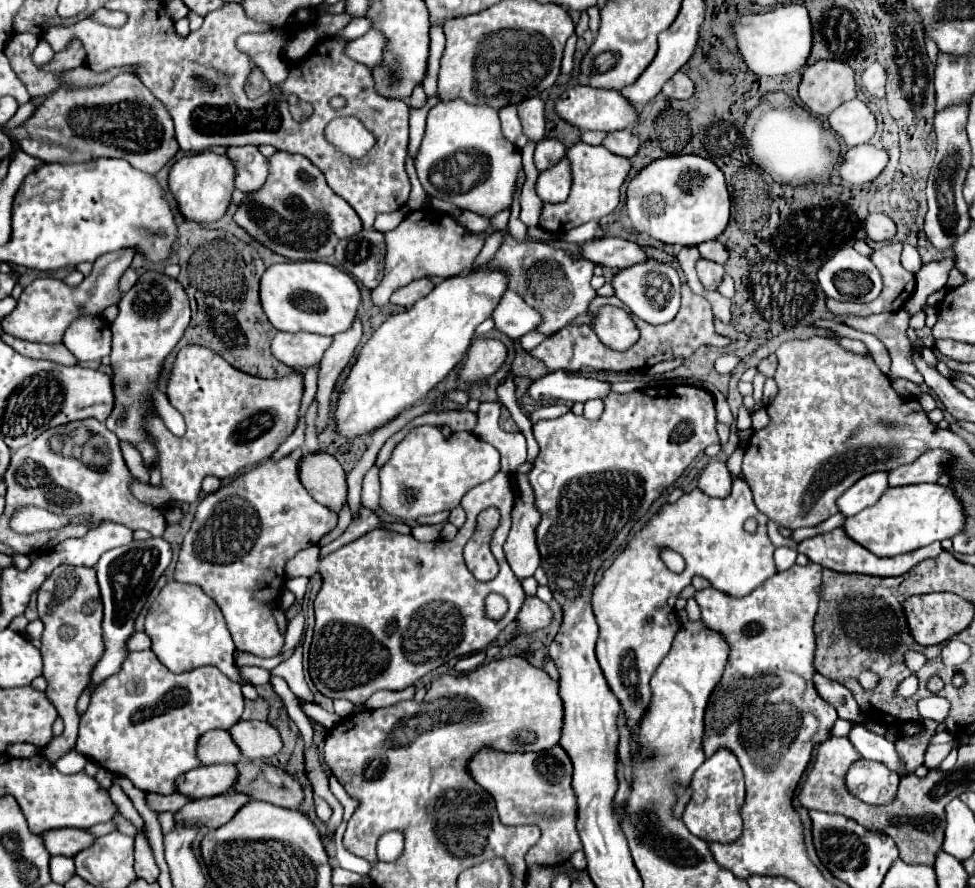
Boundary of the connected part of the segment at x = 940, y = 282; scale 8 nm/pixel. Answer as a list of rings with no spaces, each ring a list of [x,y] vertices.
[[[945,258],[945,260],[939,260],[939,262],[925,264],[915,274],[917,286],[915,286],[915,292],[913,292],[911,300],[907,300],[907,304],[905,304],[905,310],[911,310],[911,316],[925,308],[929,294],[945,288],[947,274],[949,274],[951,268],[953,268],[953,258]]]

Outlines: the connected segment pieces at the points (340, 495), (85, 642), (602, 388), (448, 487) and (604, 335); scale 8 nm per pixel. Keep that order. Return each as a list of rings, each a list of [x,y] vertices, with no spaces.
[[[325,452],[305,456],[299,476],[309,494],[329,510],[341,512],[347,504],[347,478],[341,464]]]
[[[59,566],[39,588],[39,620],[45,624],[45,632],[41,636],[41,654],[43,654],[43,676],[49,682],[47,696],[55,704],[59,716],[65,722],[63,734],[55,736],[43,750],[51,764],[55,764],[63,754],[71,752],[77,742],[79,714],[77,714],[77,698],[87,686],[87,678],[91,678],[91,666],[99,662],[99,654],[103,654],[103,602],[99,602],[99,584],[93,568],[79,566]]]
[[[559,370],[531,382],[527,388],[527,394],[533,400],[569,400],[569,402],[587,402],[591,398],[603,398],[607,396],[609,384],[595,380],[595,378],[583,378],[572,376]]]
[[[417,426],[407,432],[407,436],[395,446],[391,458],[381,466],[381,506],[387,514],[411,522],[419,516],[431,516],[443,510],[453,510],[459,506],[467,490],[477,484],[491,480],[499,472],[499,452],[485,442],[479,442],[469,432],[455,432],[449,440],[443,438],[437,426]]]
[[[603,306],[595,316],[595,332],[611,350],[629,350],[639,340],[639,330],[633,318],[613,306]]]

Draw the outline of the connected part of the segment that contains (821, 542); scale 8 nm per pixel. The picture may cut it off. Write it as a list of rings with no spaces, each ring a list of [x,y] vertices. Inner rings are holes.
[[[835,528],[833,532],[803,540],[797,548],[797,552],[805,554],[811,562],[821,564],[823,568],[835,570],[835,572],[857,572],[857,574],[869,574],[869,576],[901,576],[907,570],[911,570],[915,564],[927,560],[927,558],[935,558],[939,552],[943,552],[939,542],[933,542],[929,546],[923,546],[919,550],[913,550],[909,554],[899,554],[899,556],[891,556],[891,558],[879,558],[875,554],[871,554],[869,550],[865,550],[861,544],[853,542],[841,528]]]

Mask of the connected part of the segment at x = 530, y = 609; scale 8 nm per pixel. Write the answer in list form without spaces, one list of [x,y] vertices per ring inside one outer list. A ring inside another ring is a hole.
[[[527,598],[519,616],[517,616],[517,632],[515,634],[533,634],[551,624],[553,612],[539,598]]]

